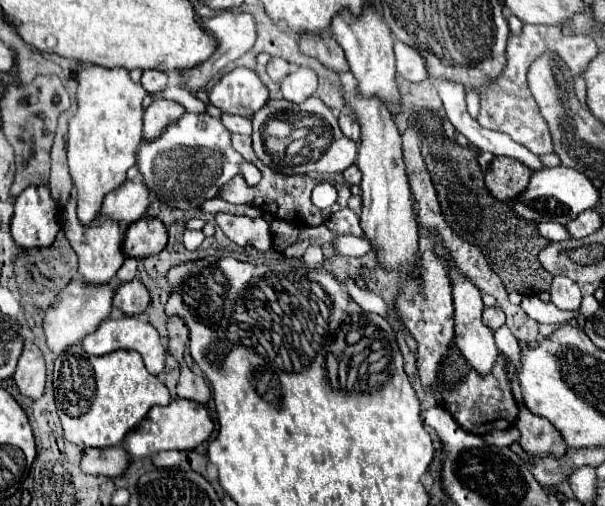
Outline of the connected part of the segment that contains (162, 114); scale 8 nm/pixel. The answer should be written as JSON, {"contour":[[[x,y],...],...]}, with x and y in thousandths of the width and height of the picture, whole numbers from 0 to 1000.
{"contour":[[[253,198],[236,225],[236,277],[250,281],[269,265],[269,257],[293,241],[306,225],[306,213],[286,198]]]}

